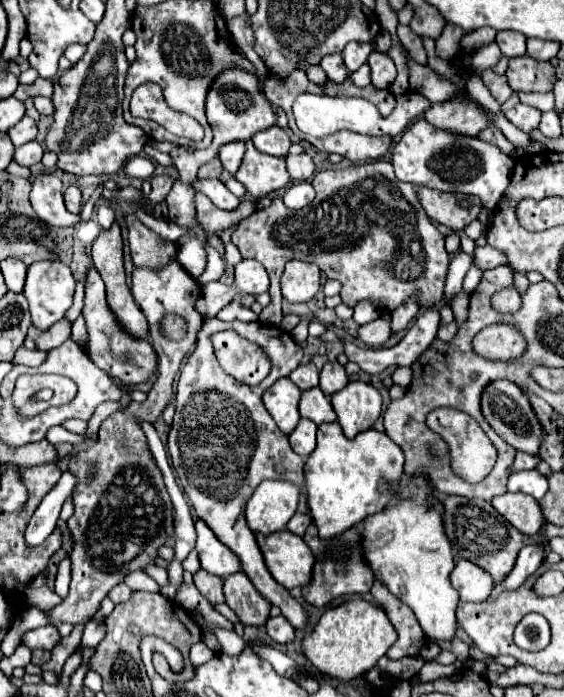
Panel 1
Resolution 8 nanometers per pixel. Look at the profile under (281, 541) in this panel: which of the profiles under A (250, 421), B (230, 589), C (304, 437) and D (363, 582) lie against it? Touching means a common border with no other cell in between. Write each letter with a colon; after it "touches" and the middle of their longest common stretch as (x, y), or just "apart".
A: touches (267, 566)
B: apart
C: apart
D: touches (313, 562)

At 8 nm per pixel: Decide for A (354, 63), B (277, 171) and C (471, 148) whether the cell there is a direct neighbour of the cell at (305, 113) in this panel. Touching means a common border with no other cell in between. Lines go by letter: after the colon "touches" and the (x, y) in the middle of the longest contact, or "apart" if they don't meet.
A: apart
B: apart
C: touches (407, 126)

